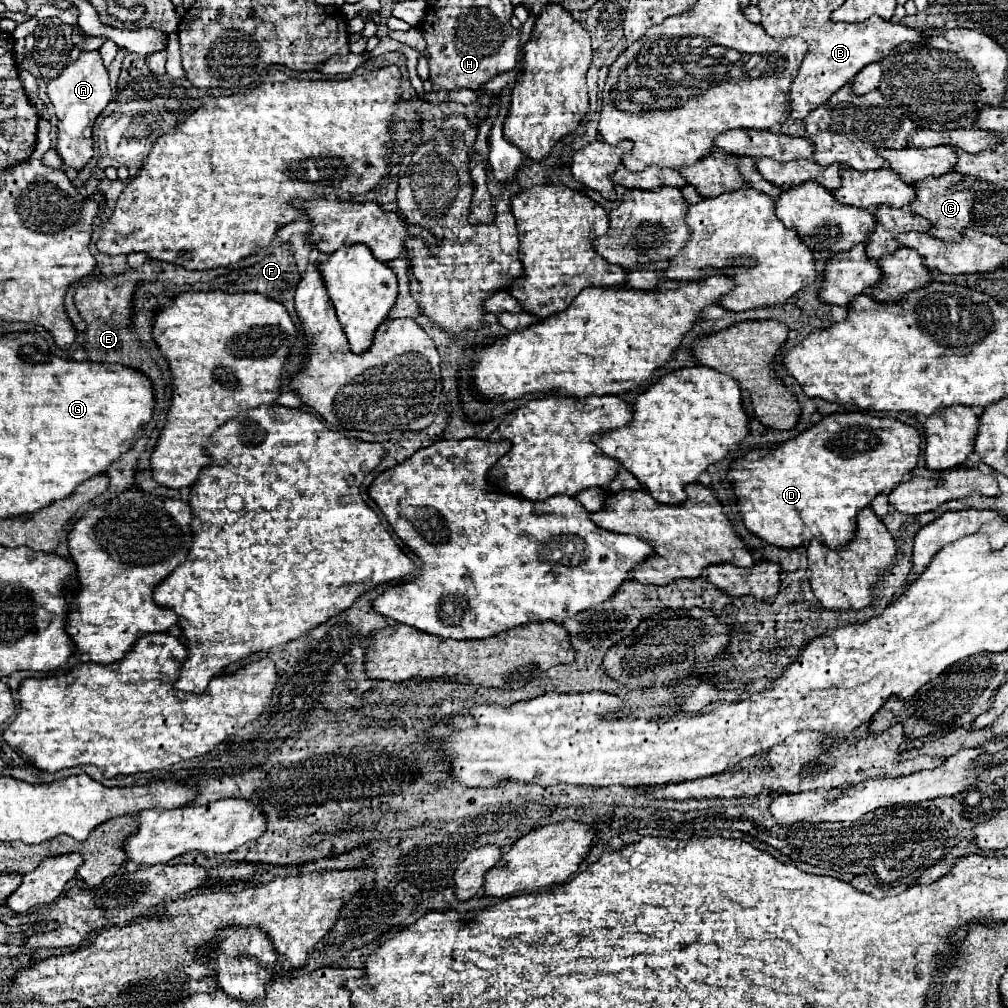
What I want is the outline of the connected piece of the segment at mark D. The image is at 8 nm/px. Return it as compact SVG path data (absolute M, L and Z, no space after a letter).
M846 412L846 414L830 414L830 416L824 416L818 424L810 426L806 432L798 434L796 438L790 438L786 442L780 442L780 444L774 444L774 446L760 446L760 448L754 448L750 450L748 454L740 456L738 460L734 460L730 464L730 470L728 470L728 482L734 486L734 492L736 492L736 500L740 504L740 514L742 514L742 520L744 520L744 526L748 528L748 532L752 532L754 536L762 538L764 542L772 544L772 546L778 546L778 548L798 548L802 546L804 542L812 540L812 538L818 538L824 546L828 548L842 548L846 546L846 542L850 542L854 538L854 530L856 530L856 512L866 508L870 504L870 500L874 500L878 494L882 494L884 488L892 488L896 484L900 484L904 480L904 476L916 466L918 462L918 452L920 452L920 436L918 436L918 430L912 428L912 426L906 426L894 418L876 418L876 416L870 416L870 414L862 414L862 412Z

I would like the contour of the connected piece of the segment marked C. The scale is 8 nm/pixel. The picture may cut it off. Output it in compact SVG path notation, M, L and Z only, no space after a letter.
M948 172L938 178L924 178L916 186L916 198L910 204L914 214L924 216L926 220L932 220L934 226L928 230L930 236L942 238L942 240L954 240L954 234L960 234L968 226L972 226L972 206L974 206L974 190L970 188L956 188L956 182L952 182L956 174Z

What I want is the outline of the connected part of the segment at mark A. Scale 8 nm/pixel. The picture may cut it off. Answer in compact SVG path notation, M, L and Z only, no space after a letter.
M82 52L80 58L66 66L66 70L48 84L48 98L58 118L56 152L68 168L82 170L92 158L92 126L100 112L110 102L108 74L102 64L100 52Z

